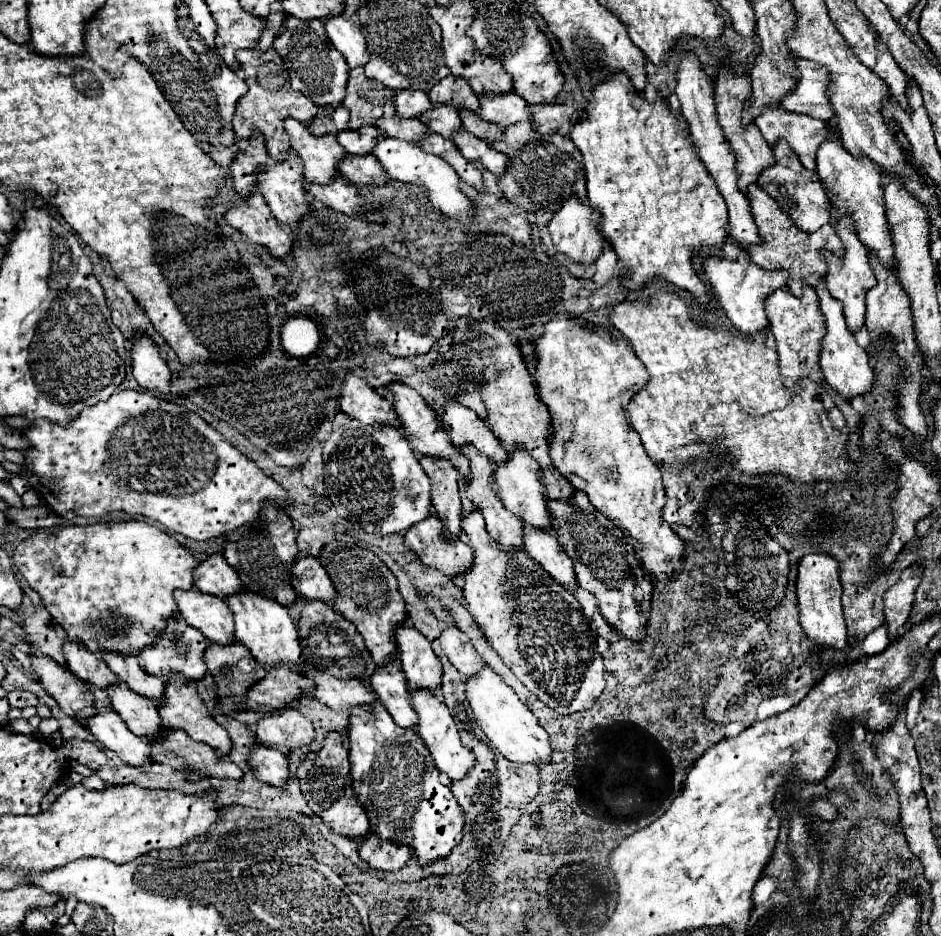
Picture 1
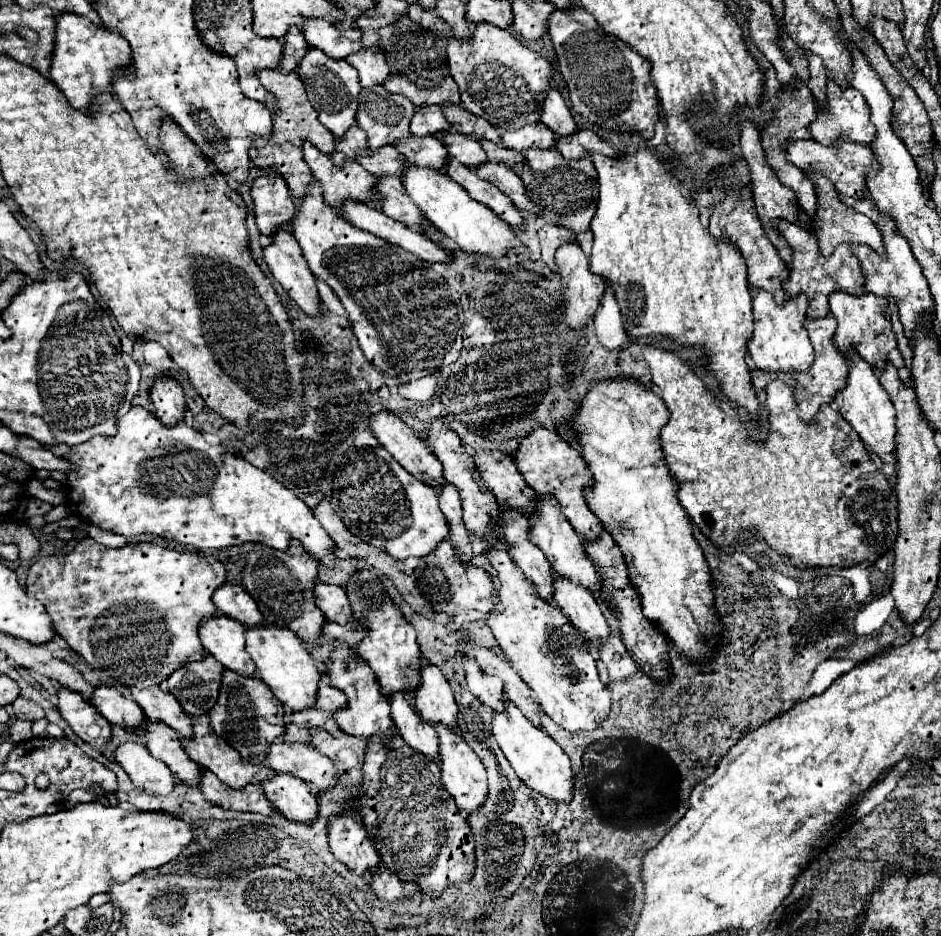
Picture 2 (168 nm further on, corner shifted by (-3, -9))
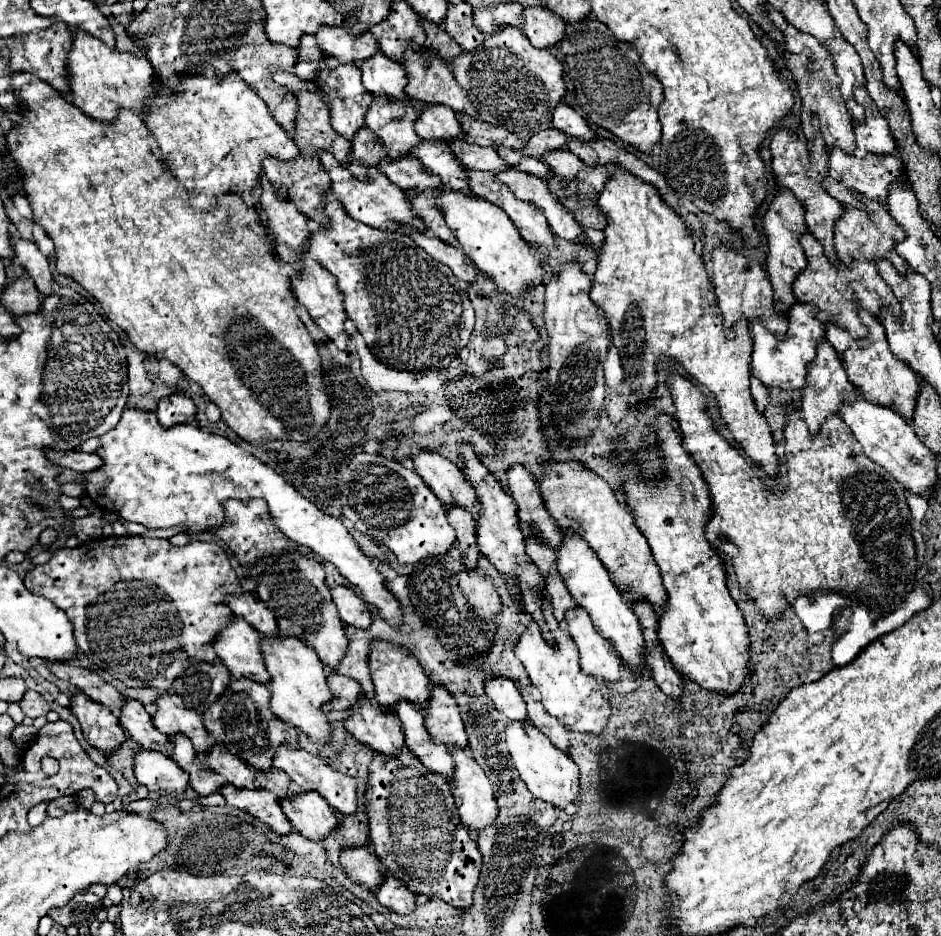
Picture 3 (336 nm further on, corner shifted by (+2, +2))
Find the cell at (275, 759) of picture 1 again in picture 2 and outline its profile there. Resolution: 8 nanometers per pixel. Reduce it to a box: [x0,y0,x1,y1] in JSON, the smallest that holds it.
[263,773,317,823]

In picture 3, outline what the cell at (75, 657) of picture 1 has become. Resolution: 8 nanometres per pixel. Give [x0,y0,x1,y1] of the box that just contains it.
[120,700,172,756]

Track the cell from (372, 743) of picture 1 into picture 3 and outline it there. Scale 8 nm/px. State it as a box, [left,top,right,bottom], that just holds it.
[366,748,482,910]

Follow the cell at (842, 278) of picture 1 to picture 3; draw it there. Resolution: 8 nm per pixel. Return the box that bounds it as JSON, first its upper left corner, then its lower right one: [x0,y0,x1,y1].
[826,308,920,422]

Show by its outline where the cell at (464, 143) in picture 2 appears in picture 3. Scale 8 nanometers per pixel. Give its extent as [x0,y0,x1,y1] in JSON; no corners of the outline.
[450,140,510,174]

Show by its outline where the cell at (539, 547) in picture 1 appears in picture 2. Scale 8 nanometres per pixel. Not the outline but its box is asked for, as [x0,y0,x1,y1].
[553,575,609,647]

